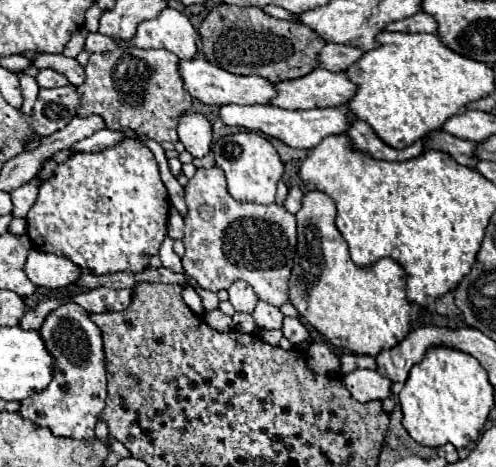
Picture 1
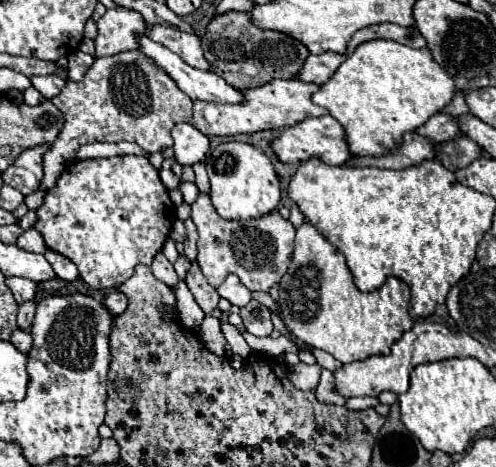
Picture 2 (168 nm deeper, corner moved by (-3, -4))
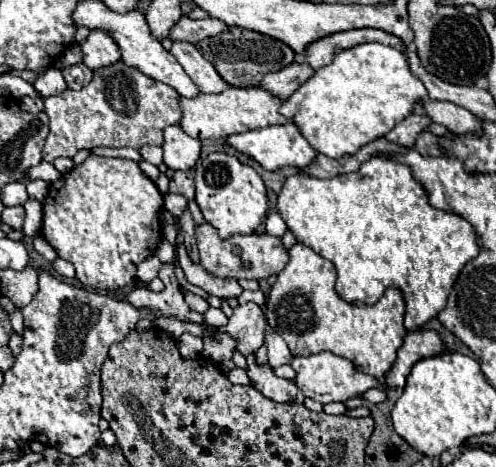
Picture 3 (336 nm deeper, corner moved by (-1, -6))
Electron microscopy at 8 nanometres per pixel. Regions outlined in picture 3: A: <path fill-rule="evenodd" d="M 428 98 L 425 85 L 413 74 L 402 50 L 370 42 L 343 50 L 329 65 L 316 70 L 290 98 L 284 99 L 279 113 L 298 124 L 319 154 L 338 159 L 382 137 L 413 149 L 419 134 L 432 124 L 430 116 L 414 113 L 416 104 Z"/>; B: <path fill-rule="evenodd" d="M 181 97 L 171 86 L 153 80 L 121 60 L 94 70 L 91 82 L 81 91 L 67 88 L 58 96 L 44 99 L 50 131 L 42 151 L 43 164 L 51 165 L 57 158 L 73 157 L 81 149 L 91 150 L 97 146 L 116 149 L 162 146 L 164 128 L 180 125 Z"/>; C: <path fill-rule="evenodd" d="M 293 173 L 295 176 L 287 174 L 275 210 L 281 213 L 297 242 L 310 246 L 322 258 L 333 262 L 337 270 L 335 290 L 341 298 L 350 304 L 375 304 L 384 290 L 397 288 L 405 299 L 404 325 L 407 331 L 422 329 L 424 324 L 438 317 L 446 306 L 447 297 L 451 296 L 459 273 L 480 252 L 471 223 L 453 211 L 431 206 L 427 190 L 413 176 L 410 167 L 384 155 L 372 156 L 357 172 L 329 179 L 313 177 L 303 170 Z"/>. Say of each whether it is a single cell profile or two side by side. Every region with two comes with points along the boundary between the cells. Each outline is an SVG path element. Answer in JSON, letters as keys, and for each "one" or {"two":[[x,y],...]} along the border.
{"A":{"two":[[414,113],[399,121],[385,136]]},"B":"one","C":"one"}

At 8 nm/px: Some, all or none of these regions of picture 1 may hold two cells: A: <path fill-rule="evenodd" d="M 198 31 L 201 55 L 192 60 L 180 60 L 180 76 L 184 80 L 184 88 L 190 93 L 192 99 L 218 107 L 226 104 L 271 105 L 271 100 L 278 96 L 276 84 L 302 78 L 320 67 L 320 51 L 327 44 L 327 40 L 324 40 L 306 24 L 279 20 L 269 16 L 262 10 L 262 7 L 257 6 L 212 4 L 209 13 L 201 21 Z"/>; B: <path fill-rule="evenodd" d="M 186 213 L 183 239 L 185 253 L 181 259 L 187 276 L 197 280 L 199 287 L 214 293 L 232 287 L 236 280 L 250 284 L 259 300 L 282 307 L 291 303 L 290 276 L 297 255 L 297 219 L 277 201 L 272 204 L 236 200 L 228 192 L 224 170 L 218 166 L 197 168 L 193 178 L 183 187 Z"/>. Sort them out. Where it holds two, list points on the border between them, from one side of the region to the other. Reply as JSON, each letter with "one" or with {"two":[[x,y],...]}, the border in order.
{"A":{"two":[[200,55],[204,56],[211,63],[232,73],[262,75],[275,84]]},"B":"one"}

